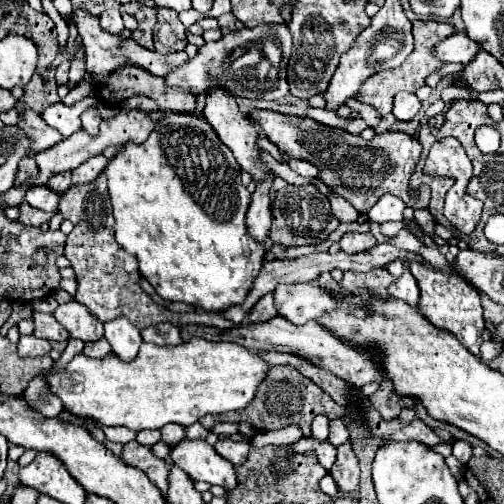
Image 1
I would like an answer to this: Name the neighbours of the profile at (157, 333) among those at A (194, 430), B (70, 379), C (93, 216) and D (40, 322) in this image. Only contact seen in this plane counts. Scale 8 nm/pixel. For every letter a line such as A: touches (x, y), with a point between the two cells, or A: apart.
A: apart
B: touches (162, 345)
C: touches (156, 324)
D: apart

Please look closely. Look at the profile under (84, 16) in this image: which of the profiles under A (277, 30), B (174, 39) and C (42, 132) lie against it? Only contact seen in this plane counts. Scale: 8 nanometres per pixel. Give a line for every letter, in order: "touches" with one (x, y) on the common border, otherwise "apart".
A: touches (176, 67)
B: touches (166, 53)
C: apart

